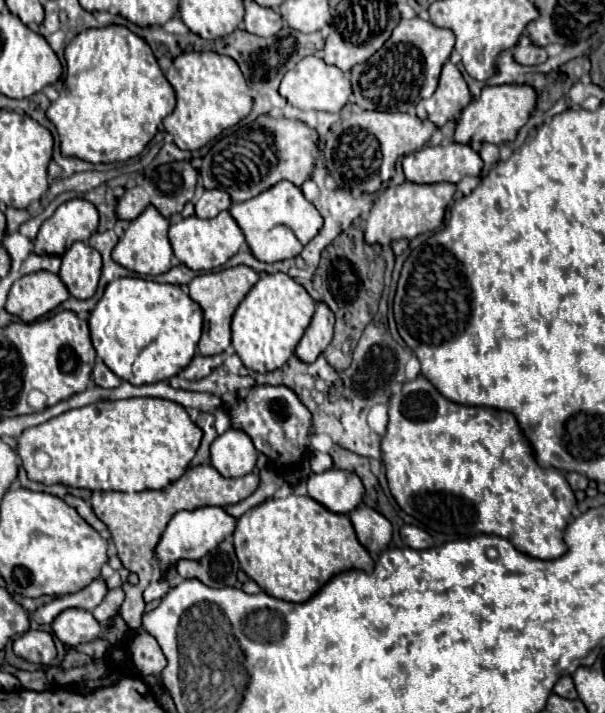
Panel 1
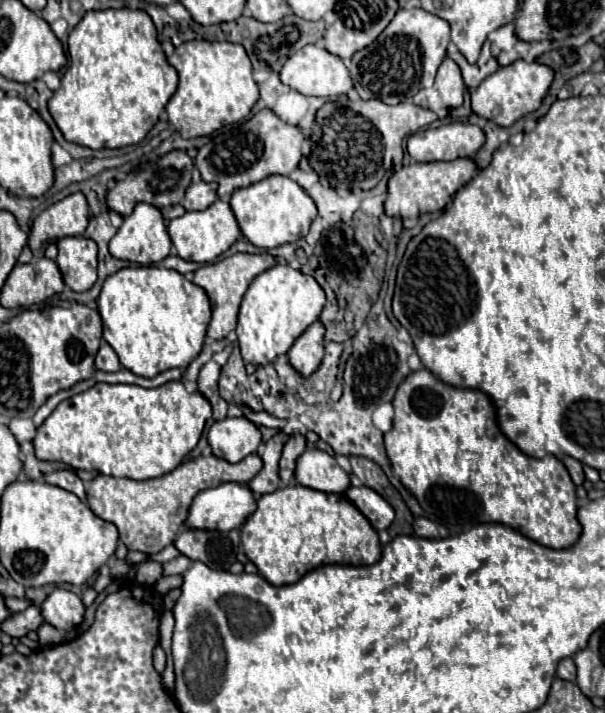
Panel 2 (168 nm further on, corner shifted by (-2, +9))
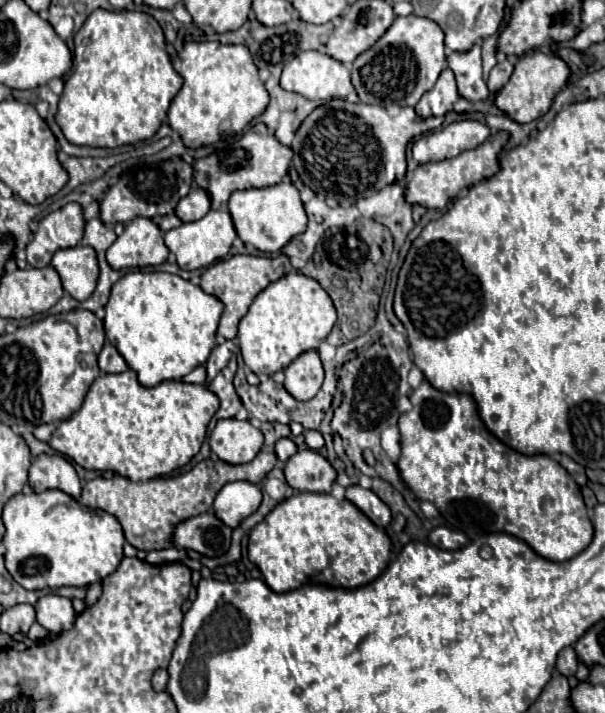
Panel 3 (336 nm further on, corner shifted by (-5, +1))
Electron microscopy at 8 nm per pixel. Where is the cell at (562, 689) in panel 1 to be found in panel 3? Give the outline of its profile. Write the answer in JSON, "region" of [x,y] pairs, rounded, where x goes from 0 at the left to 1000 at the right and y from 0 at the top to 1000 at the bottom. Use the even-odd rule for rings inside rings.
{"region":[[[937,907],[934,913],[927,913],[921,924],[921,941],[934,950],[947,950],[954,944],[954,921],[950,921],[947,907]]]}

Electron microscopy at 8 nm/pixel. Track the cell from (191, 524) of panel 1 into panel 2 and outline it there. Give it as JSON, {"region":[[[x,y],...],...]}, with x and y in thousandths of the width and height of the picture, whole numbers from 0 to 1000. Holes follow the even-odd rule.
{"region":[[[364,677],[360,683],[337,686],[324,694],[321,705],[314,708],[314,719],[307,728],[307,736],[314,742],[360,742],[360,745],[380,745],[387,739],[397,739],[410,722],[417,722],[423,714],[420,691],[403,677]]]}

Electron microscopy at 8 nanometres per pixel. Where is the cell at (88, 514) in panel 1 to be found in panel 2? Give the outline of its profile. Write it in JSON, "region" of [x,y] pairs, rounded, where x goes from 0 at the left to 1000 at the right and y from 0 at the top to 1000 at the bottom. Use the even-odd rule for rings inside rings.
{"region":[[[96,658],[96,661],[86,661],[86,663],[76,663],[73,666],[73,675],[83,677],[83,680],[96,680],[122,694],[129,694],[129,700],[142,703],[142,689],[139,689],[139,677],[136,672],[119,661],[119,658]]]}

